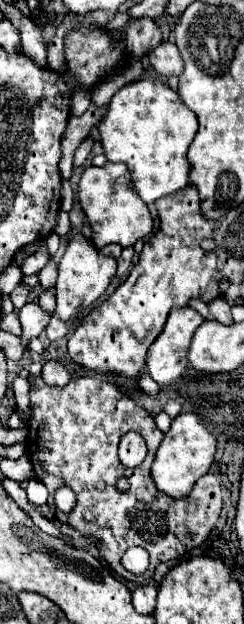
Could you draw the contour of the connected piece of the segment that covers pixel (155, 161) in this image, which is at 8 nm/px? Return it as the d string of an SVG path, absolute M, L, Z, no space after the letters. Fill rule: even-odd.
M141 78L121 88L109 102L109 112L103 118L103 124L99 124L99 134L101 134L101 142L109 162L123 162L129 166L133 186L137 194L143 198L143 202L153 204L155 200L169 194L177 194L189 186L191 162L187 158L187 150L197 134L197 116L195 112L185 108L177 92L173 92L163 80Z

